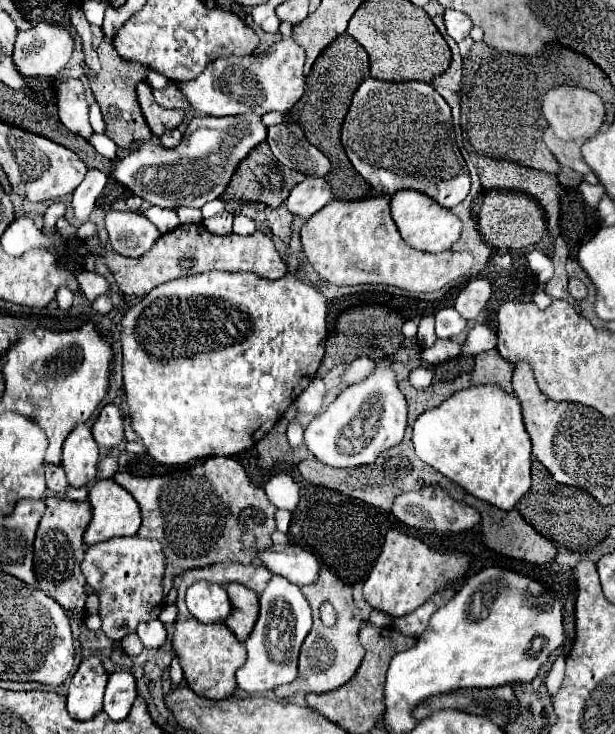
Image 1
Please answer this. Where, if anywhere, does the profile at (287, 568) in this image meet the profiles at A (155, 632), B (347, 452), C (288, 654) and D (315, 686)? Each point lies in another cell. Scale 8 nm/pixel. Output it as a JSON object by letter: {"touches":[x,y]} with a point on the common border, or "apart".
{"A":"apart","B":"apart","C":{"touches":[288,580]},"D":{"touches":[316,581]}}

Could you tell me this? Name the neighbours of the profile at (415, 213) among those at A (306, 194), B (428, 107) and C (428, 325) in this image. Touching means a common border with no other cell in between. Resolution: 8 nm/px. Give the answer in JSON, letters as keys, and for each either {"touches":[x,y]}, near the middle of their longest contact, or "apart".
{"A":"apart","B":{"touches":[424,194]},"C":"apart"}

